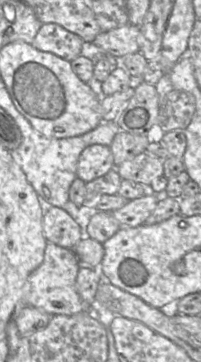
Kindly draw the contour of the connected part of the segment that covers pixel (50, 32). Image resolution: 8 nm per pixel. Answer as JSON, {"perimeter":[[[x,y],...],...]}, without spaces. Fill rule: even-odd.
{"perimeter":[[[55,23],[42,24],[32,46],[69,62],[87,50],[87,44],[78,35]]]}

